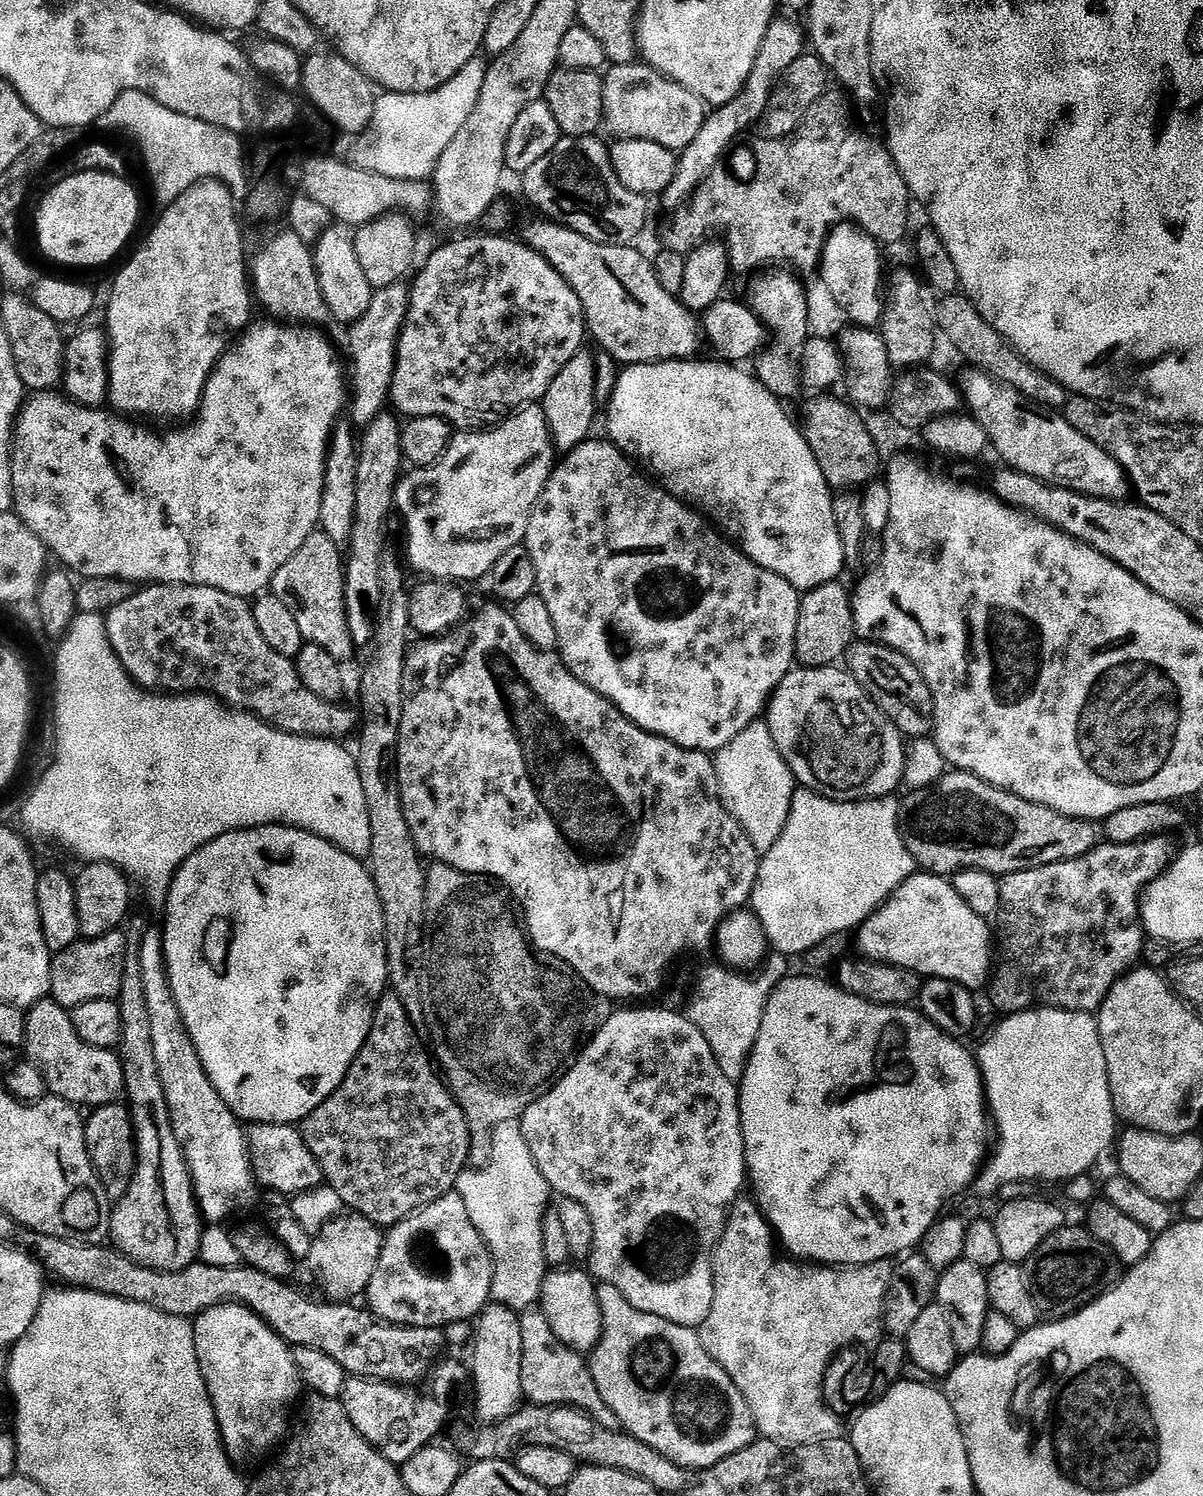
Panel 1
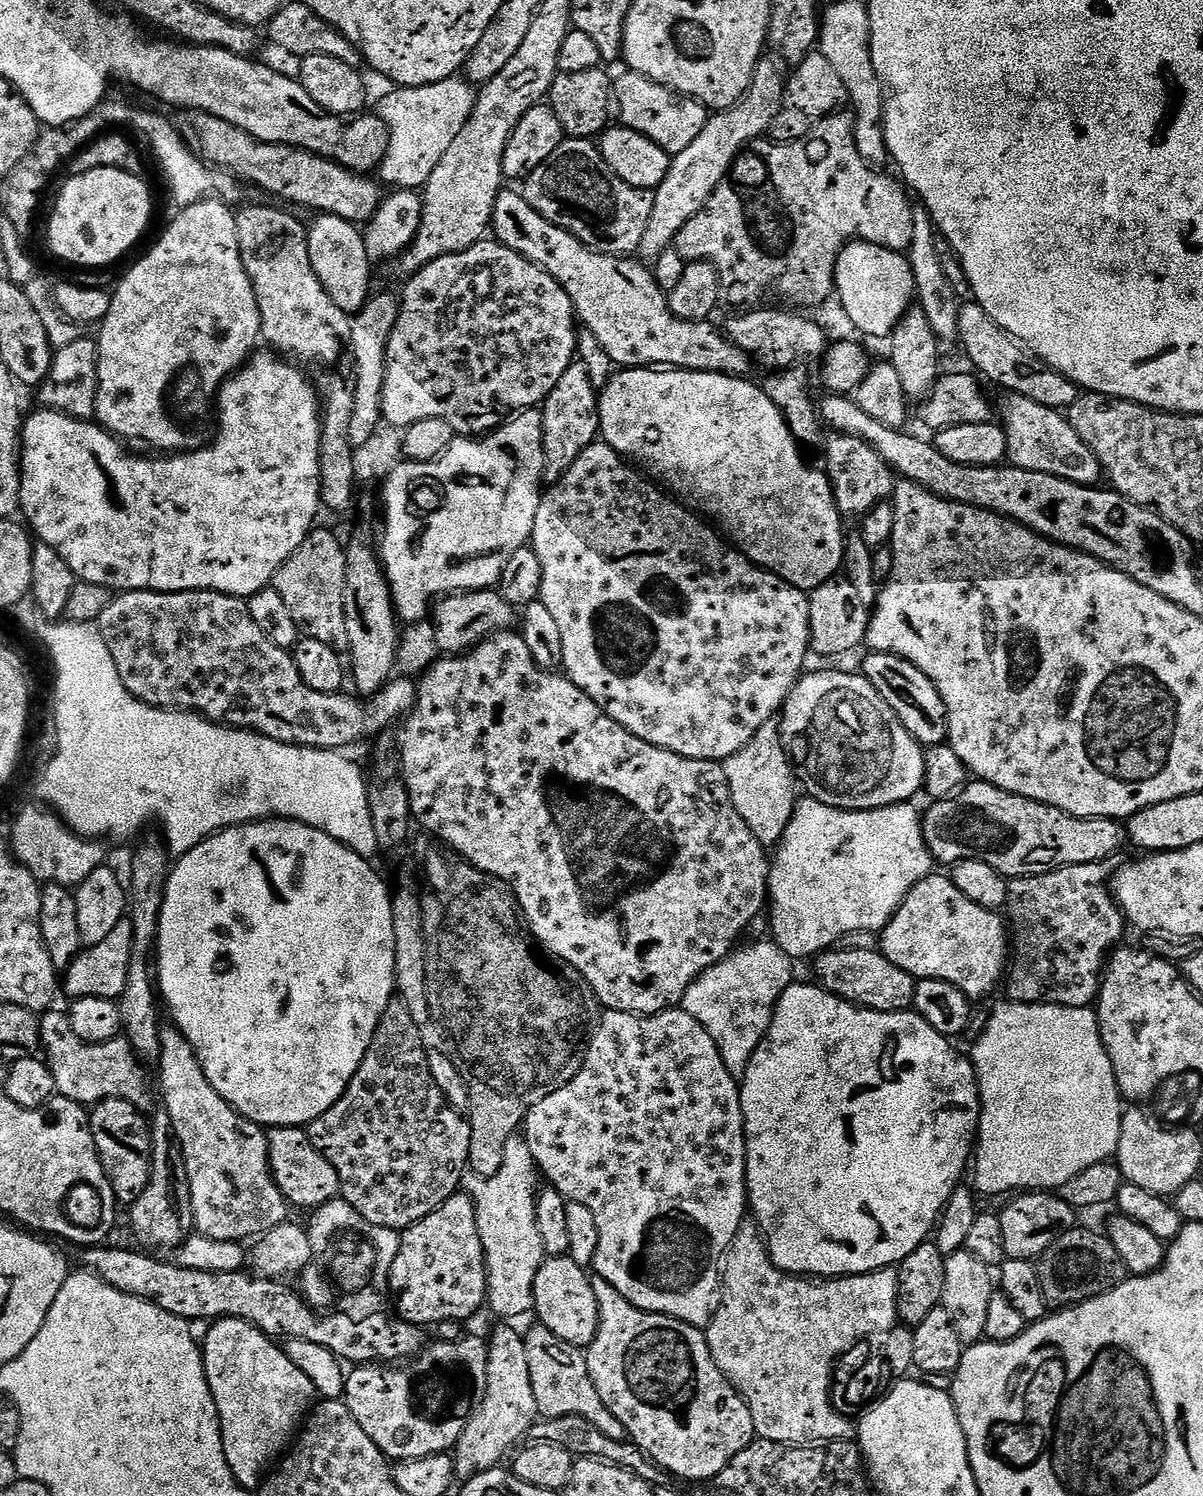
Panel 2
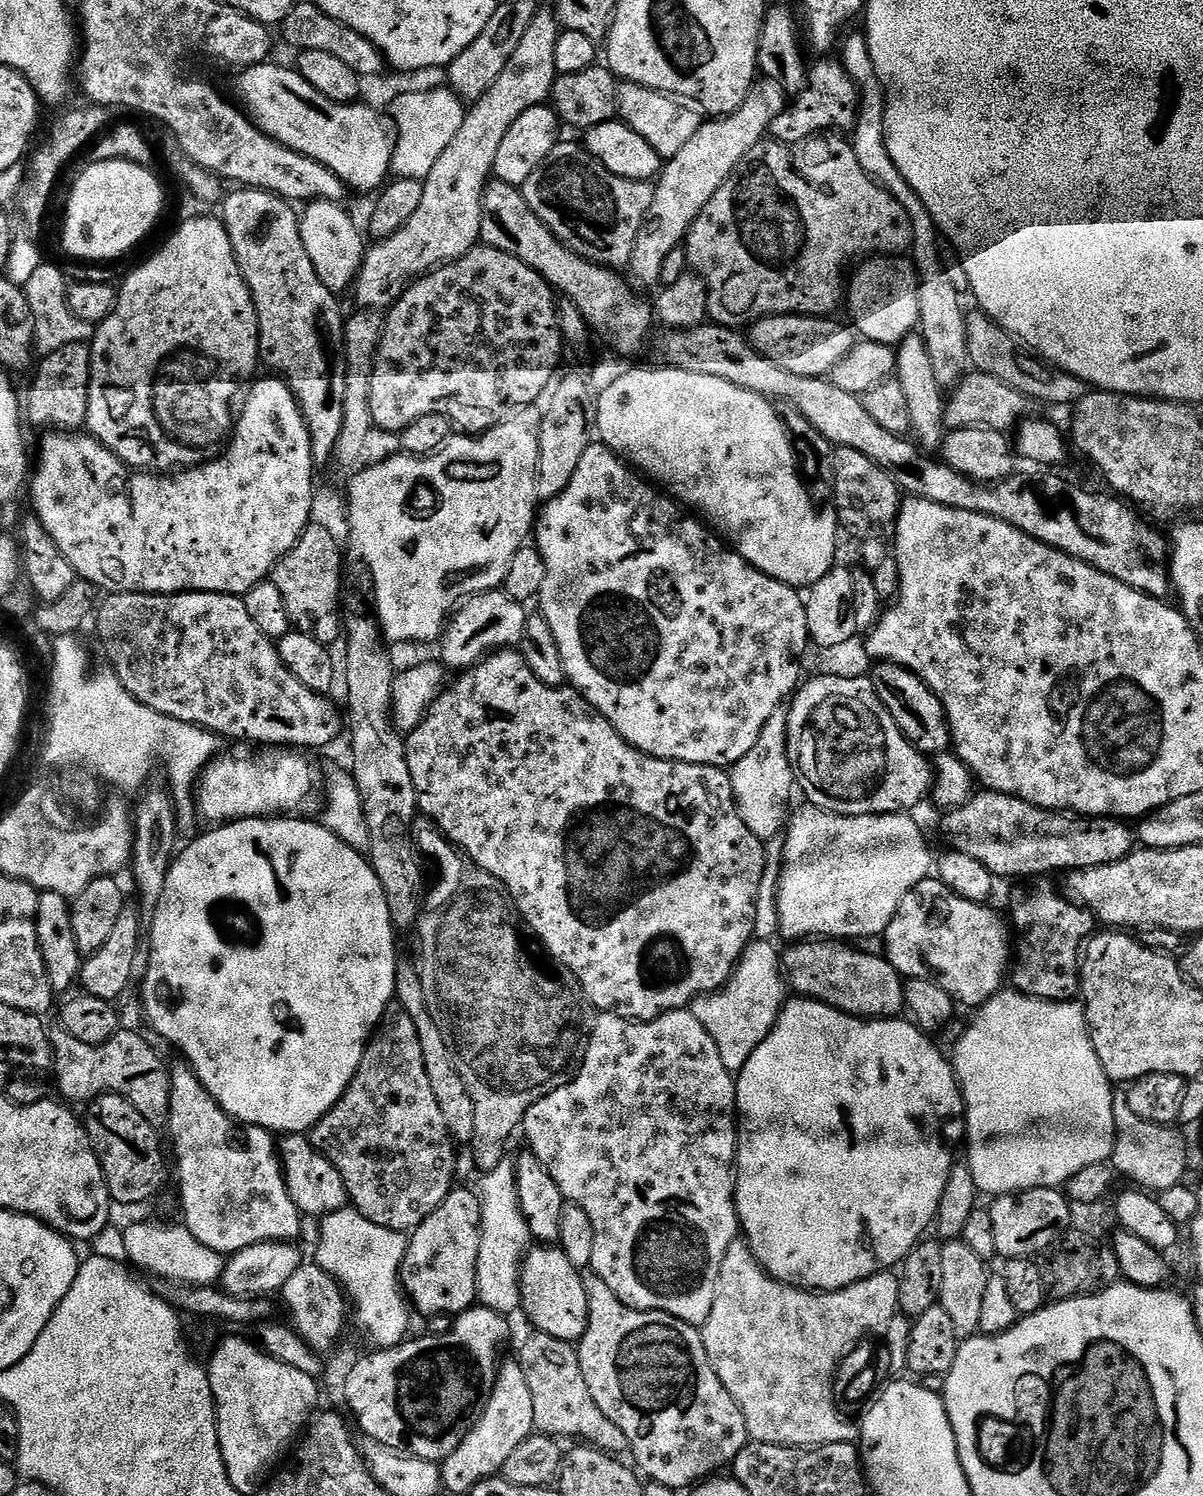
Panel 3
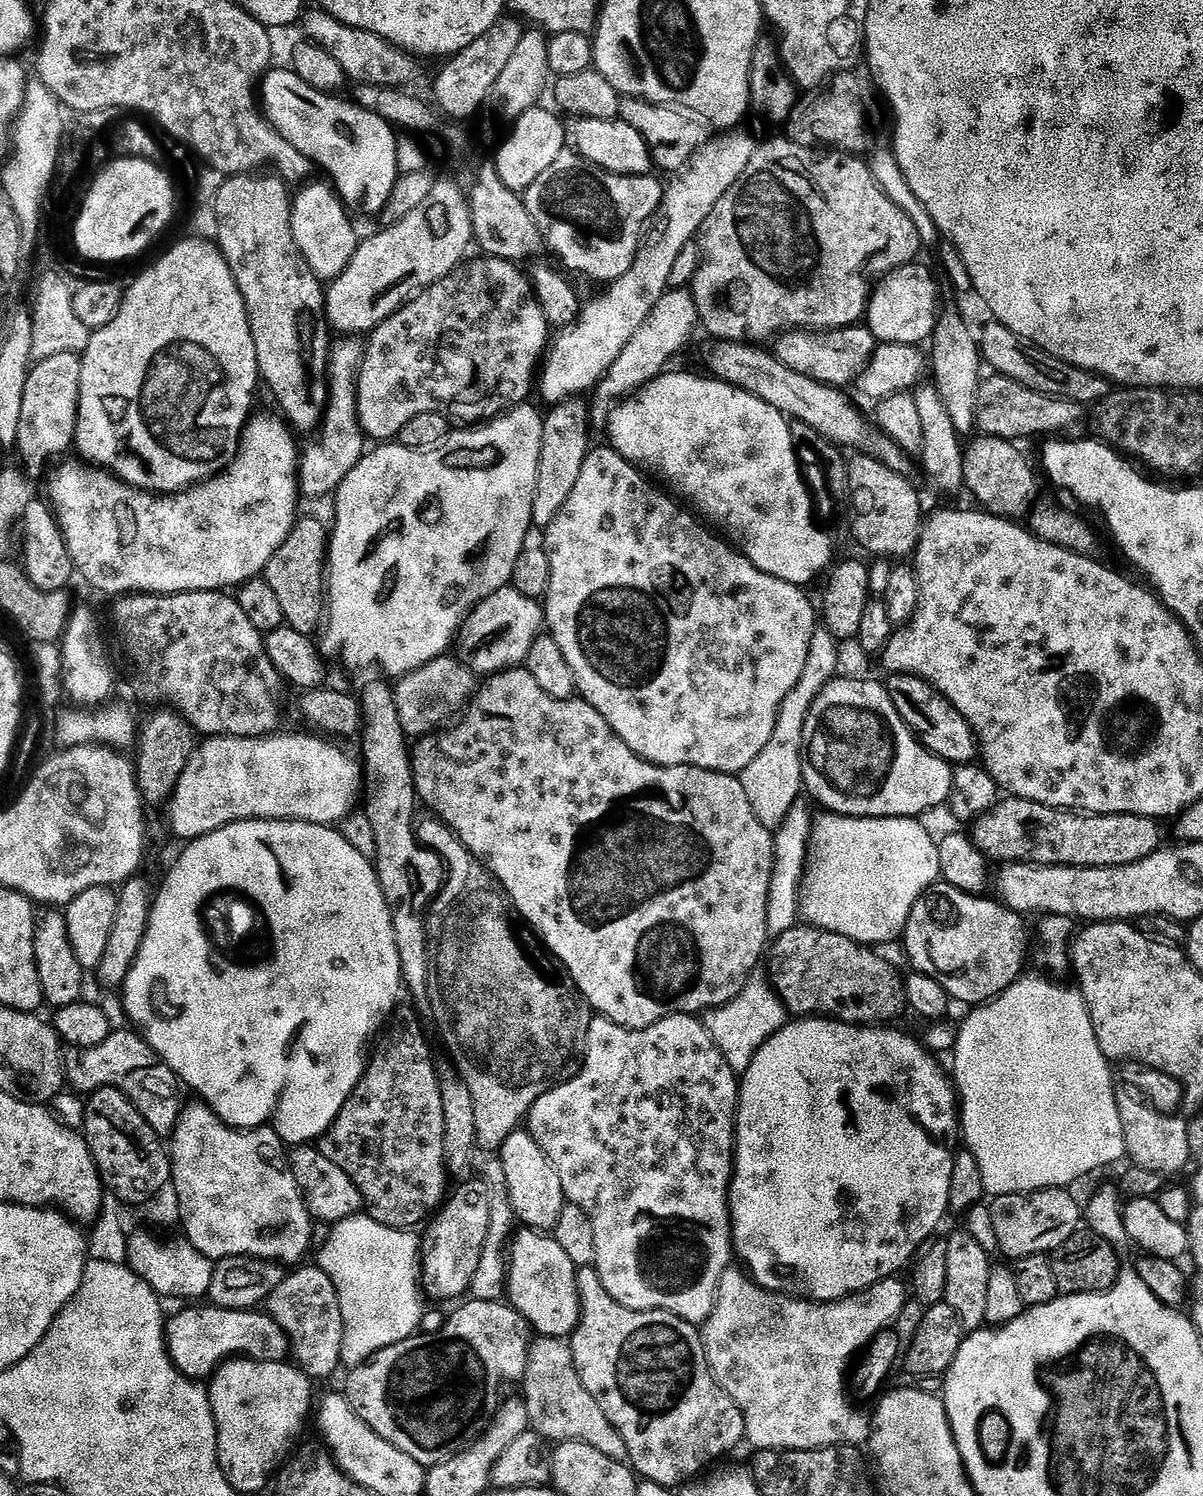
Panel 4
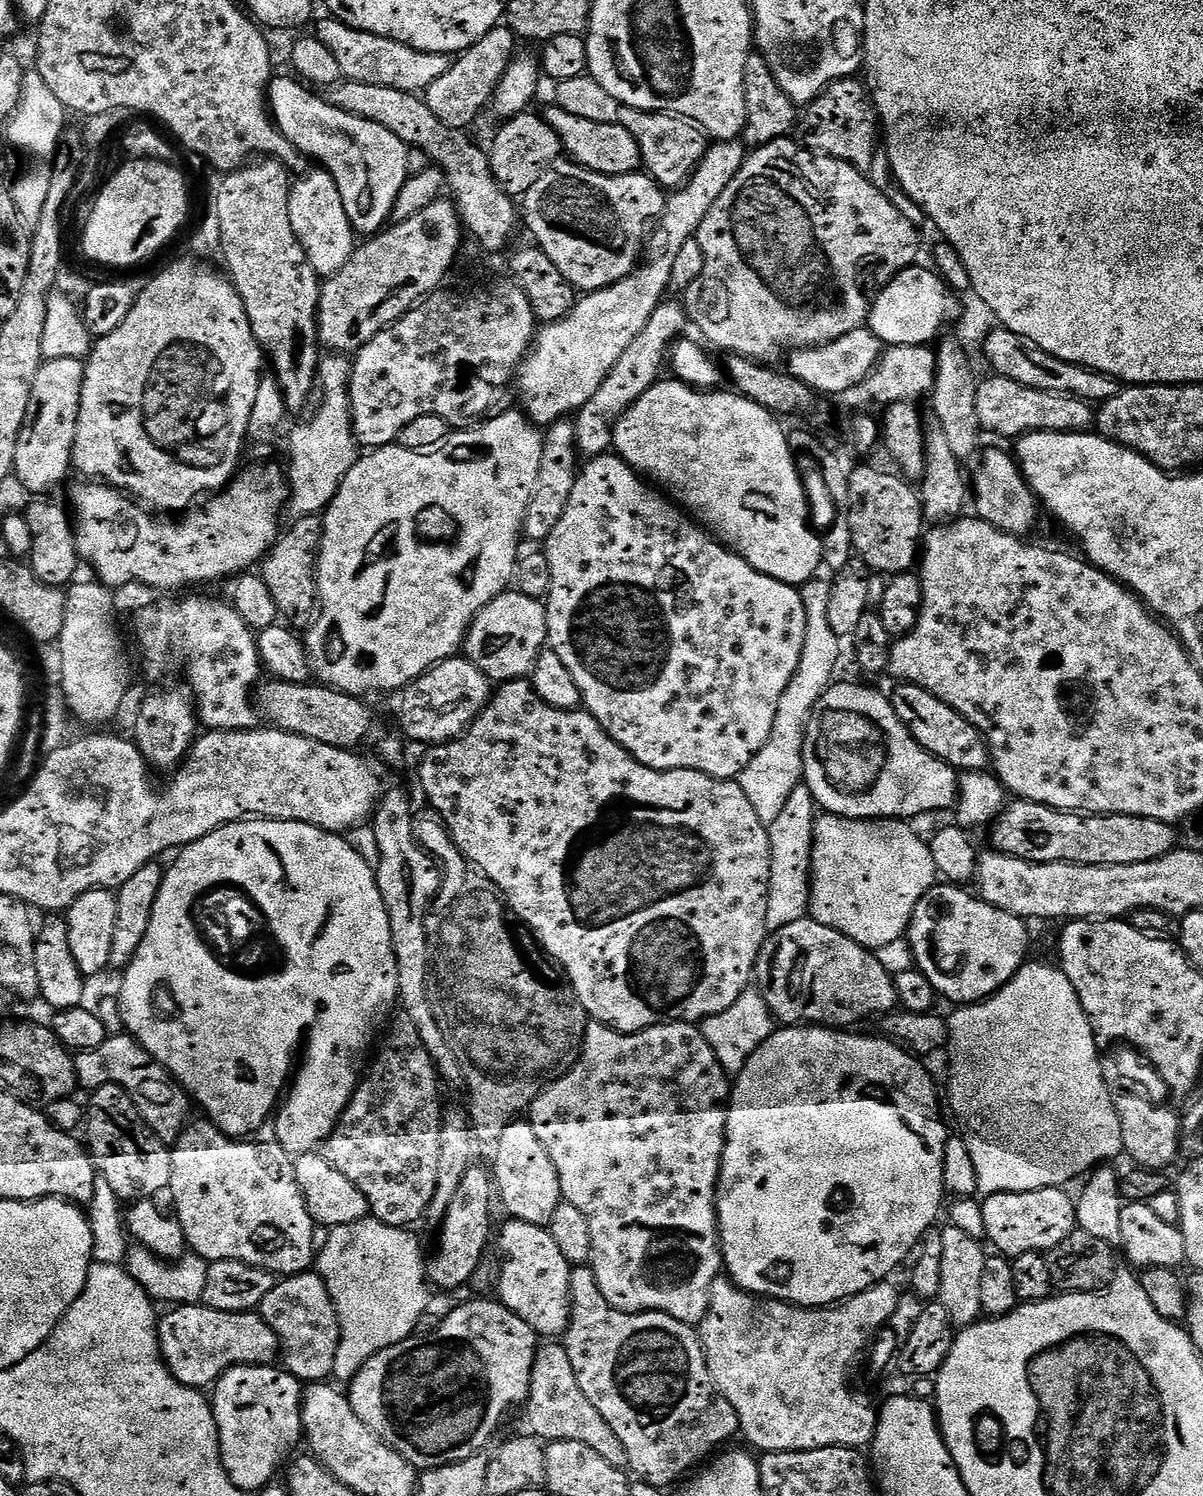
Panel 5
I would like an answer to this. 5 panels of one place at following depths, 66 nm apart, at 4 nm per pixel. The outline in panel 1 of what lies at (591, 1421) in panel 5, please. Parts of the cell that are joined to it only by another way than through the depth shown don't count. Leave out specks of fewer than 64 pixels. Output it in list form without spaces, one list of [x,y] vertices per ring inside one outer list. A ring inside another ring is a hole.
[[[533,1306],[520,1312],[520,1325],[522,1326],[522,1390],[524,1400],[530,1404],[547,1404],[549,1406],[567,1406],[578,1408],[596,1419],[596,1423],[606,1426],[606,1430],[621,1431],[620,1419],[614,1410],[602,1402],[602,1394],[598,1394],[598,1386],[594,1386],[594,1378],[589,1361],[581,1353],[575,1352],[570,1346],[566,1346],[554,1334],[550,1328],[550,1322],[546,1318],[543,1308]]]

